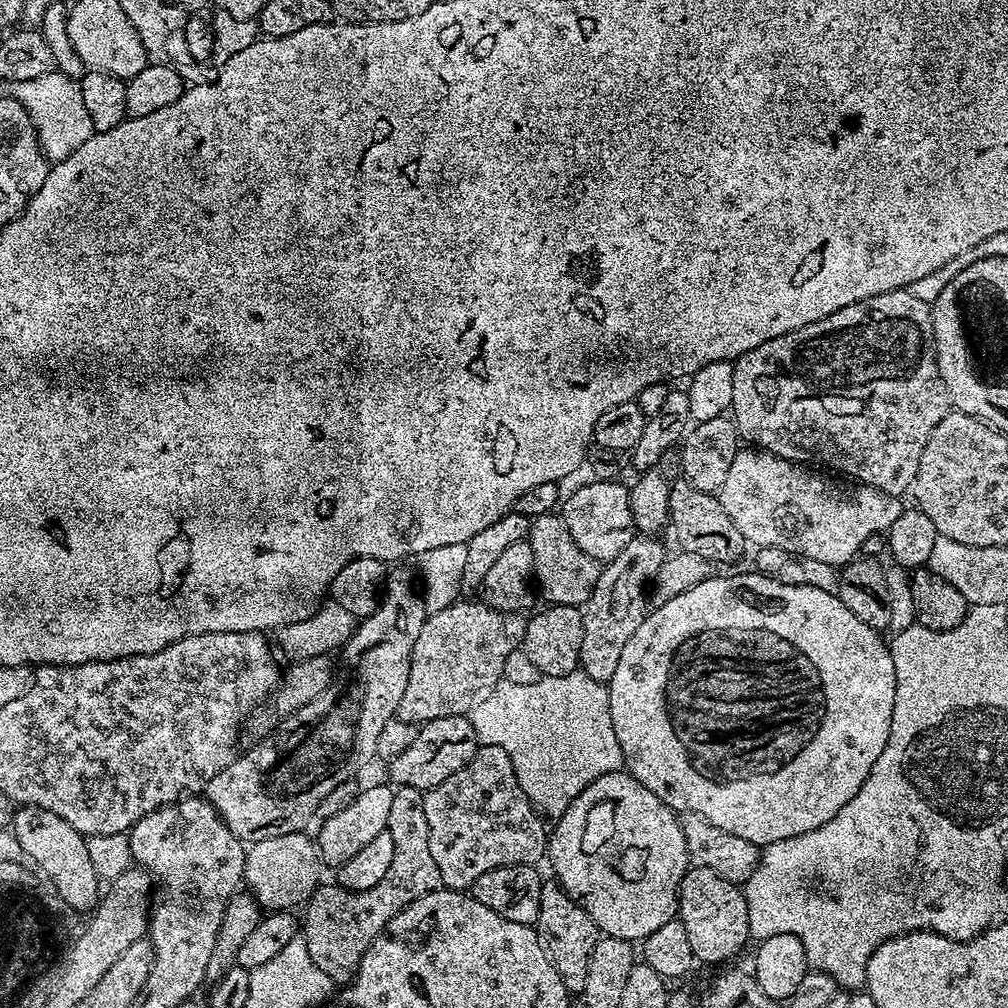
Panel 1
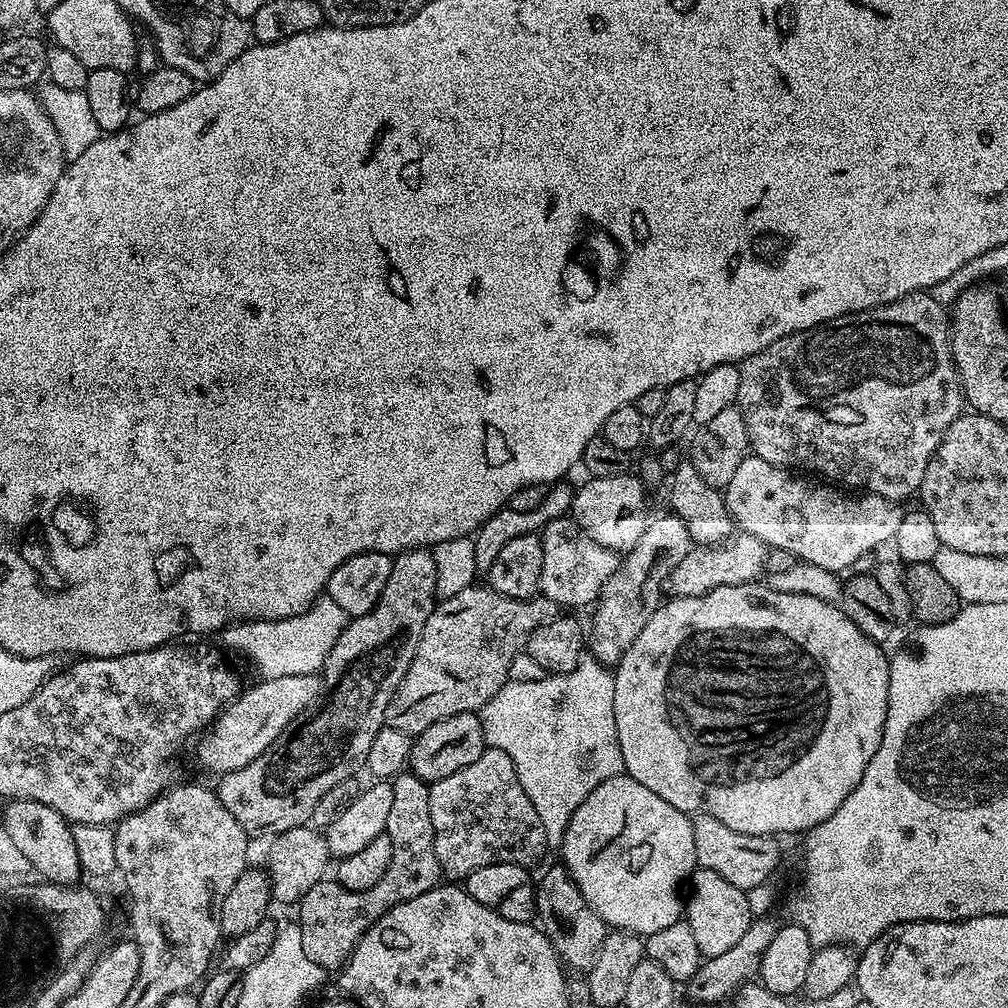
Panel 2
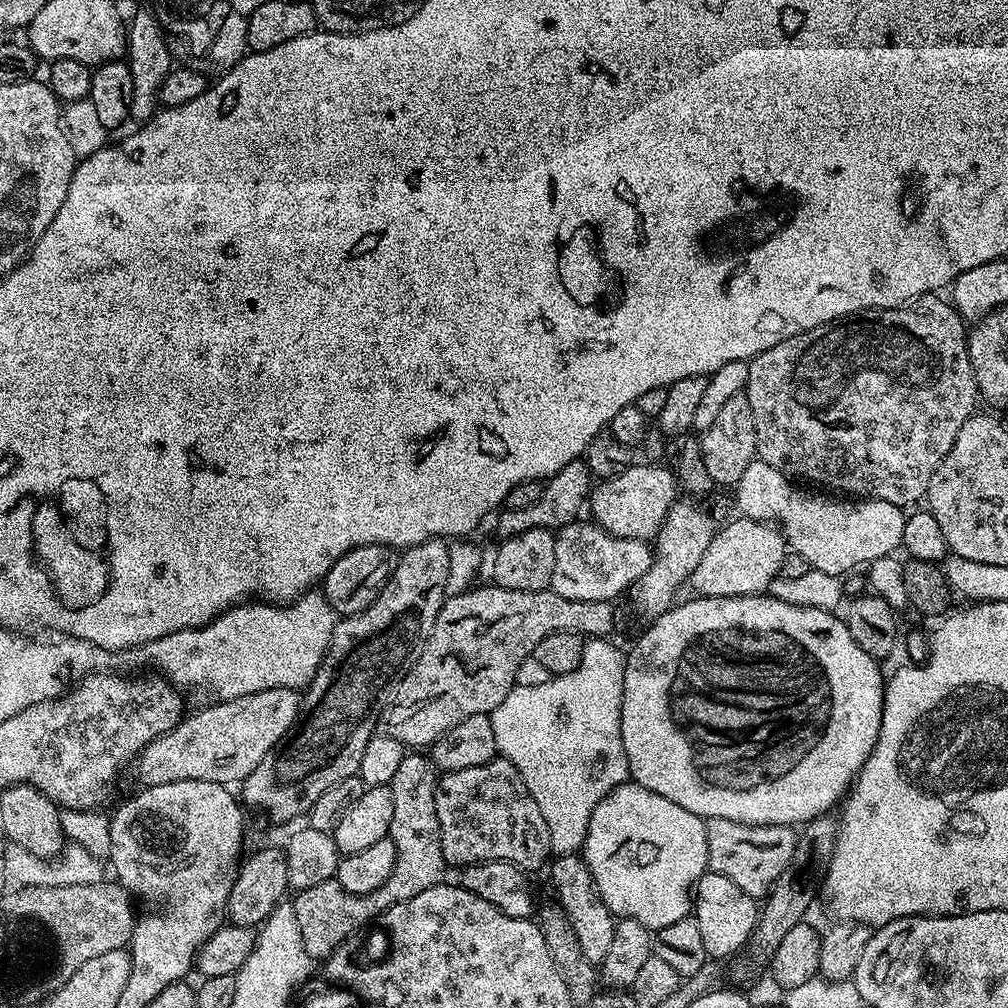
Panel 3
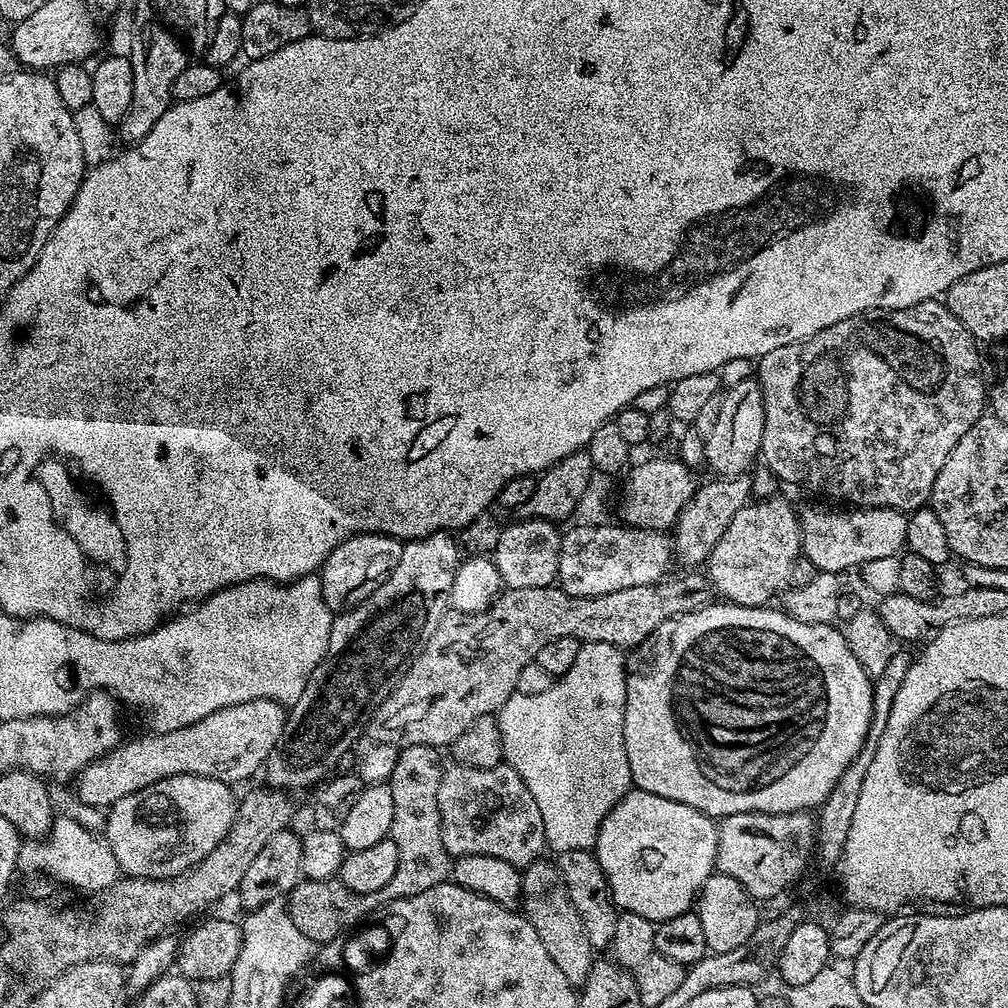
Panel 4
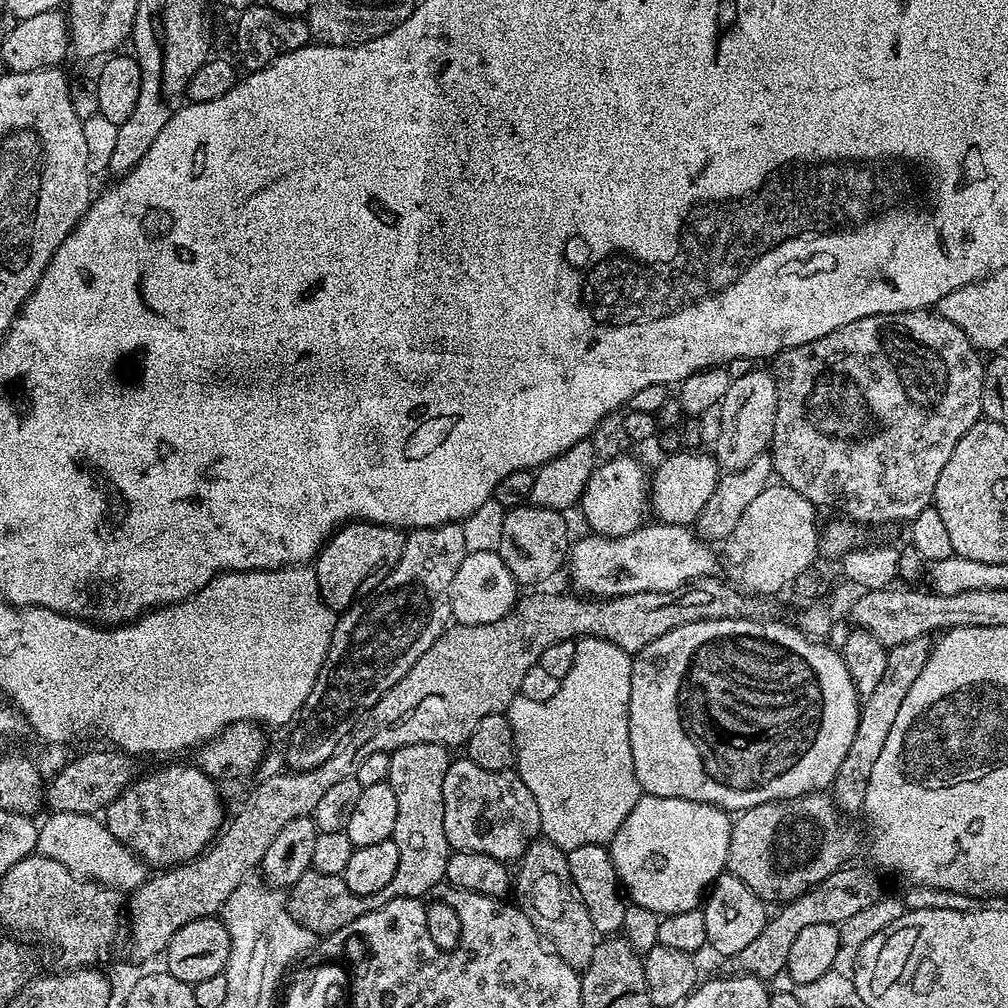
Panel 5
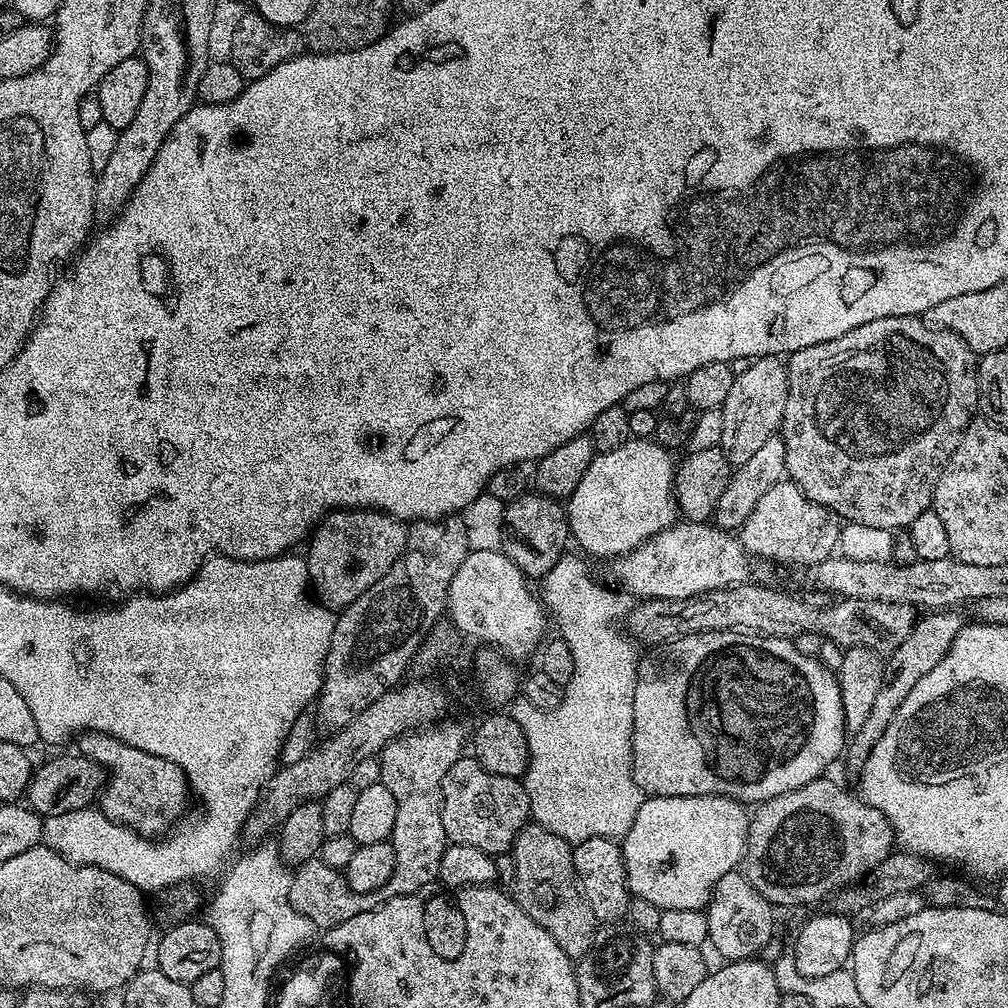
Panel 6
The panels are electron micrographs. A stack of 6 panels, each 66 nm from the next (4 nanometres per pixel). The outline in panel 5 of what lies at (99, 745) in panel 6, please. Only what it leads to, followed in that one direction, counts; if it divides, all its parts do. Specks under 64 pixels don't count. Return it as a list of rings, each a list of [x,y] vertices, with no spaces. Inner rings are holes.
[[[192,762],[172,764],[169,768],[160,768],[149,776],[143,776],[133,780],[127,790],[113,804],[108,805],[103,813],[102,819],[110,834],[114,834],[114,838],[121,840],[148,866],[175,866],[195,860],[217,839],[226,820],[224,808],[220,805],[220,792],[216,789],[219,788],[217,781],[205,775]]]

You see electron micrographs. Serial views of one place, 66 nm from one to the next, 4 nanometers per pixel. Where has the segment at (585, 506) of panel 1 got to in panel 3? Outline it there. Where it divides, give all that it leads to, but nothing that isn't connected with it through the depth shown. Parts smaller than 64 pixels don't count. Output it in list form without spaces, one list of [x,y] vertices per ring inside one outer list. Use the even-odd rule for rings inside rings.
[[[634,462],[622,470],[622,474],[599,481],[590,492],[591,519],[611,536],[651,541],[656,531],[663,526],[670,506],[678,499],[676,473],[671,467],[664,467],[663,463]]]

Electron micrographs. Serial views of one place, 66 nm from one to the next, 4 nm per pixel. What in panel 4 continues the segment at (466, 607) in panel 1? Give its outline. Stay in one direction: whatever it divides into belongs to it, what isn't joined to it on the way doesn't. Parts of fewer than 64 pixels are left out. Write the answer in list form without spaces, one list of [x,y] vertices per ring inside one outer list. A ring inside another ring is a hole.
[[[692,576],[689,580],[678,581],[677,584],[661,582],[630,586],[626,590],[614,590],[614,594],[597,596],[566,594],[559,586],[530,590],[504,588],[496,601],[481,612],[449,610],[444,613],[442,622],[438,622],[438,630],[430,634],[422,654],[418,654],[410,670],[406,670],[402,682],[368,717],[367,739],[373,744],[394,744],[400,748],[430,746],[447,749],[465,734],[476,719],[482,715],[499,713],[500,707],[517,691],[519,672],[535,661],[538,650],[542,650],[546,642],[554,642],[554,638],[574,636],[585,644],[602,642],[621,650],[634,649],[646,642],[646,638],[650,638],[650,634],[654,634],[654,630],[658,630],[662,622],[713,603],[712,585],[701,577],[700,580]]]

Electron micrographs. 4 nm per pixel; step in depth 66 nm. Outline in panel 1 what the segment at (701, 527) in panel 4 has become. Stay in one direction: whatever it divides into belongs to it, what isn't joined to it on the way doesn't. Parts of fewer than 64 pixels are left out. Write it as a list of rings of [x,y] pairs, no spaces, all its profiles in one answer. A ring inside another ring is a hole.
[[[652,534],[633,535],[622,554],[601,567],[598,582],[590,598],[582,605],[580,617],[584,629],[578,668],[603,684],[614,678],[614,670],[618,667],[618,657],[622,654],[622,649],[626,642],[630,642],[634,630],[638,630],[638,626],[642,626],[644,621],[646,593],[656,579],[666,555],[666,549],[656,539]]]

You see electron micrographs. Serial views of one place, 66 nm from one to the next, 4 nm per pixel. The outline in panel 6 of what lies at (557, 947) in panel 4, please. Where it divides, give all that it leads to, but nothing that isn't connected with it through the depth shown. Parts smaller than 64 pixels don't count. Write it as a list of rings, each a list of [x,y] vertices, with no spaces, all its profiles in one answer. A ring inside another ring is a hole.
[[[529,822],[512,844],[510,857],[516,867],[514,899],[523,910],[562,950],[573,958],[585,956],[596,937],[598,921],[584,893],[579,874],[574,870],[573,845],[550,834],[541,824]]]

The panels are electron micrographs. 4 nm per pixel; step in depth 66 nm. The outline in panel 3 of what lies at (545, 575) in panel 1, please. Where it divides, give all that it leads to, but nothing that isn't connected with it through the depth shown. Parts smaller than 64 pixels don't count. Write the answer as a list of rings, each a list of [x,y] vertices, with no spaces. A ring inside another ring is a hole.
[[[595,522],[584,523],[567,524],[555,533],[551,591],[578,602],[615,601],[650,570],[653,549],[643,540],[611,536]]]

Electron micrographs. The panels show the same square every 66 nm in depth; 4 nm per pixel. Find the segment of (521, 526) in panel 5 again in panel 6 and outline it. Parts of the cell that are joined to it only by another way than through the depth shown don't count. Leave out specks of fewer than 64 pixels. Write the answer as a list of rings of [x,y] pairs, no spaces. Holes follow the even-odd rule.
[[[530,490],[526,495],[520,496],[514,502],[504,505],[504,544],[502,550],[529,578],[542,578],[558,562],[558,558],[566,555],[567,544],[570,544],[568,530],[568,513],[565,505],[555,496],[545,496],[539,491]]]

